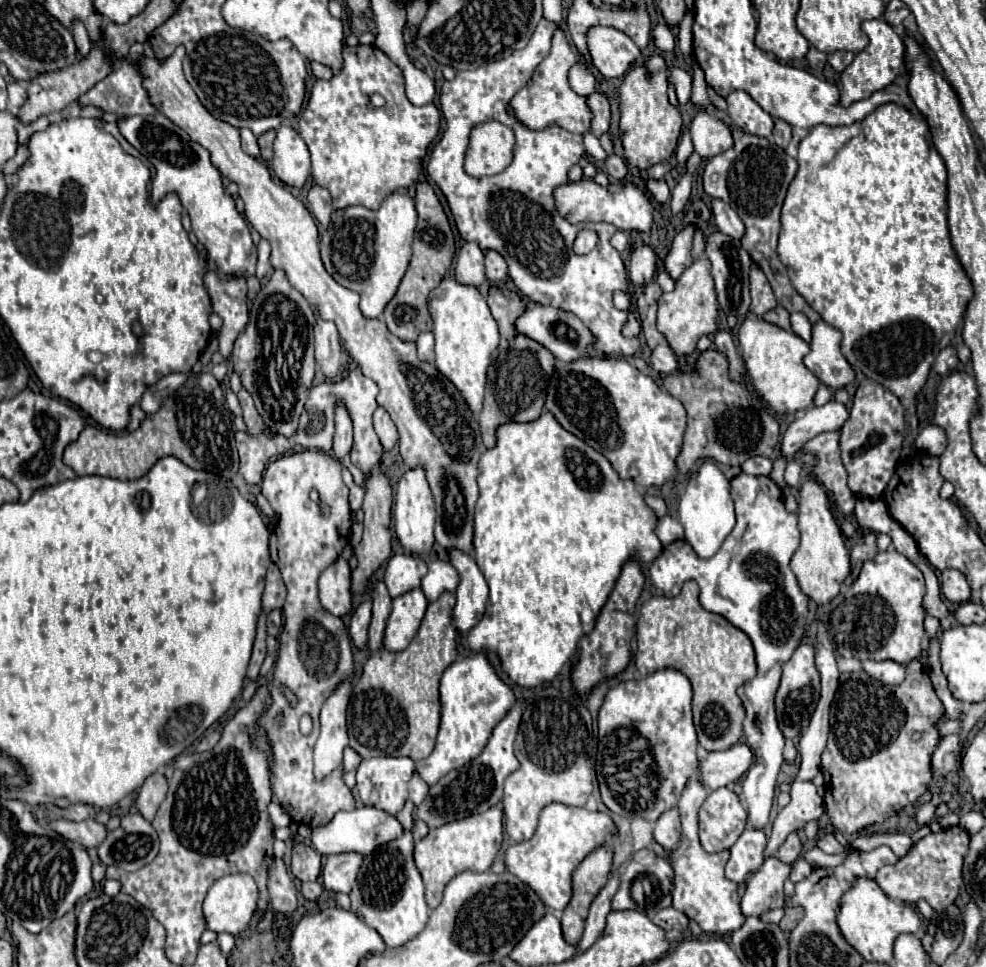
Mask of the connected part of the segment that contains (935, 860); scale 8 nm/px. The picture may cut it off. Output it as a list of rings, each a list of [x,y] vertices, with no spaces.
[[[961,826],[945,828],[937,834],[929,834],[915,842],[911,850],[897,862],[883,866],[877,872],[877,884],[891,900],[901,900],[907,904],[915,904],[917,900],[927,900],[933,910],[941,912],[949,904],[955,902],[961,882],[963,882],[963,860],[969,848],[969,832]]]

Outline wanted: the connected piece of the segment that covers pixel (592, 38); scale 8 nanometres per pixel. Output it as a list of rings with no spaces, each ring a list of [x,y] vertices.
[[[595,26],[589,30],[589,52],[593,58],[593,66],[605,78],[619,78],[635,64],[641,64],[645,58],[641,56],[639,46],[623,32],[615,28]]]

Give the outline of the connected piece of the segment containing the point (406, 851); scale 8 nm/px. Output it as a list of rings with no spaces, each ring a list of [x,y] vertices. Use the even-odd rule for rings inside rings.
[[[403,832],[399,838],[375,848],[375,852],[363,858],[357,884],[349,894],[353,912],[375,928],[389,948],[397,948],[413,940],[429,920],[425,886],[413,862],[413,848],[415,842],[411,832]]]

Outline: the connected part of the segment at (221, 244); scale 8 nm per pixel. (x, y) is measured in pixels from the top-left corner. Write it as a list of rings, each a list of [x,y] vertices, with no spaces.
[[[129,116],[119,122],[119,130],[125,140],[135,146],[157,170],[151,186],[153,202],[159,202],[167,192],[177,192],[183,208],[189,212],[193,234],[199,242],[203,242],[209,258],[217,264],[217,270],[225,276],[245,276],[251,278],[255,274],[257,264],[257,248],[253,246],[249,224],[235,210],[235,202],[225,194],[221,174],[211,164],[209,152],[195,144],[179,126],[175,126],[167,116]]]

